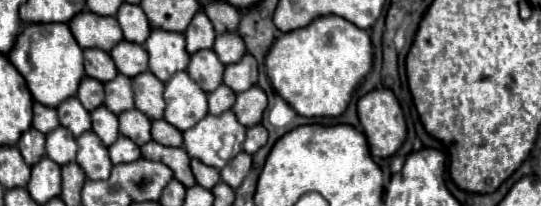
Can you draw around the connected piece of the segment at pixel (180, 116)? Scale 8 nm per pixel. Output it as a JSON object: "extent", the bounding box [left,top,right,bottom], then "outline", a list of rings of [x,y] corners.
{"extent":[164,71,208,131],"outline":[[[178,71],[170,81],[166,81],[164,101],[164,119],[180,131],[194,127],[194,123],[198,123],[198,119],[208,113],[206,93],[198,87],[196,81],[190,79],[186,71]]]}

